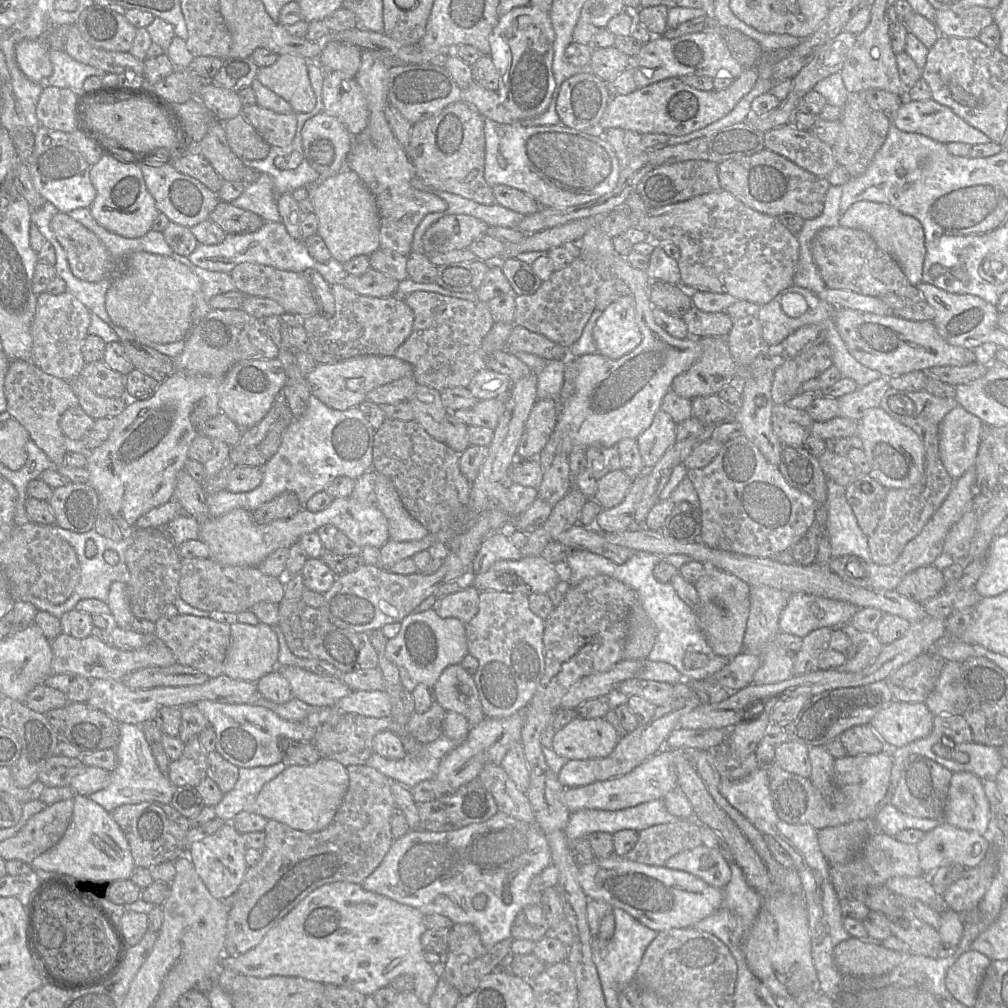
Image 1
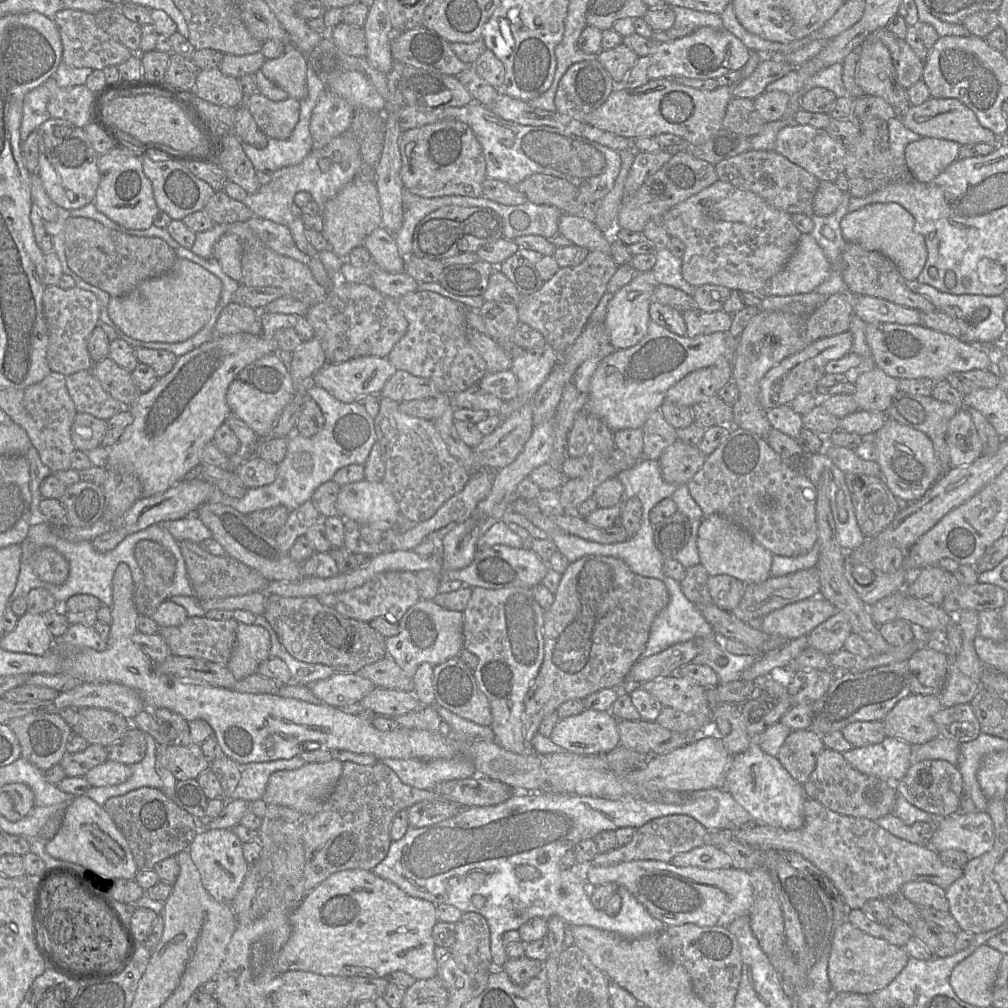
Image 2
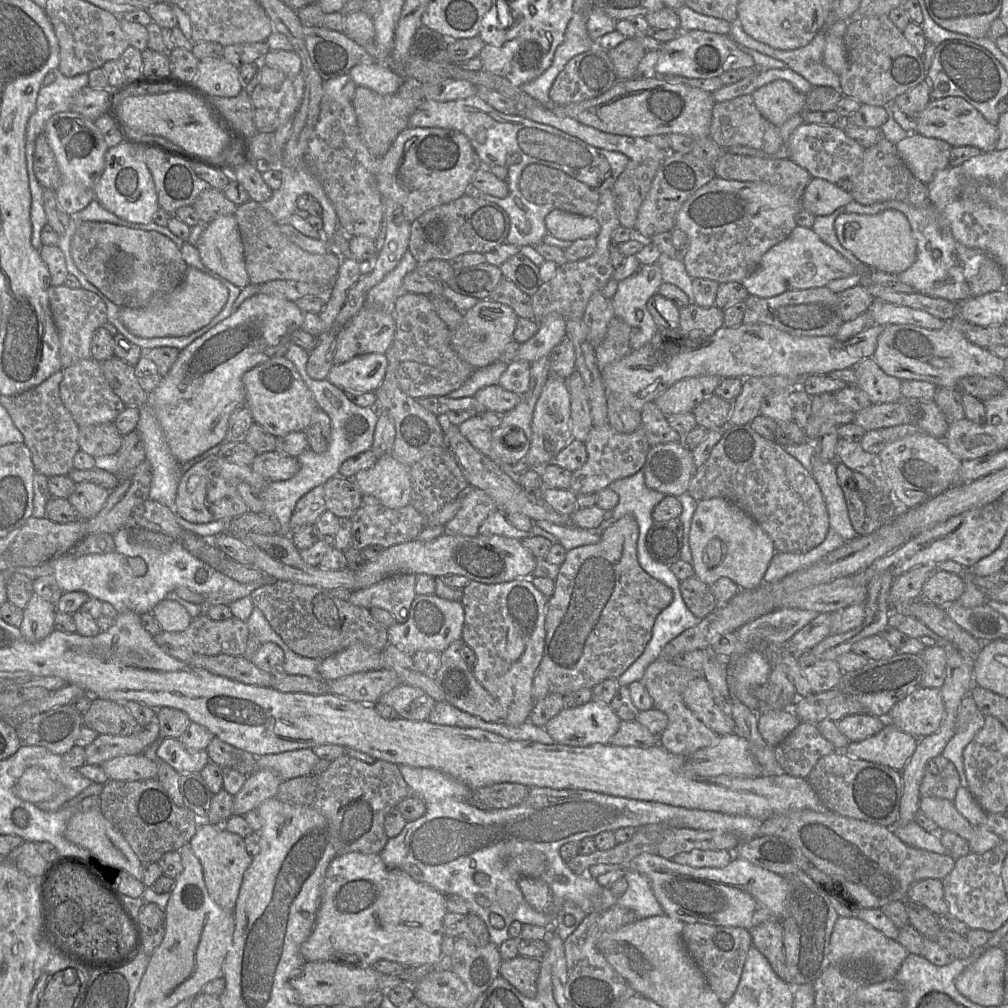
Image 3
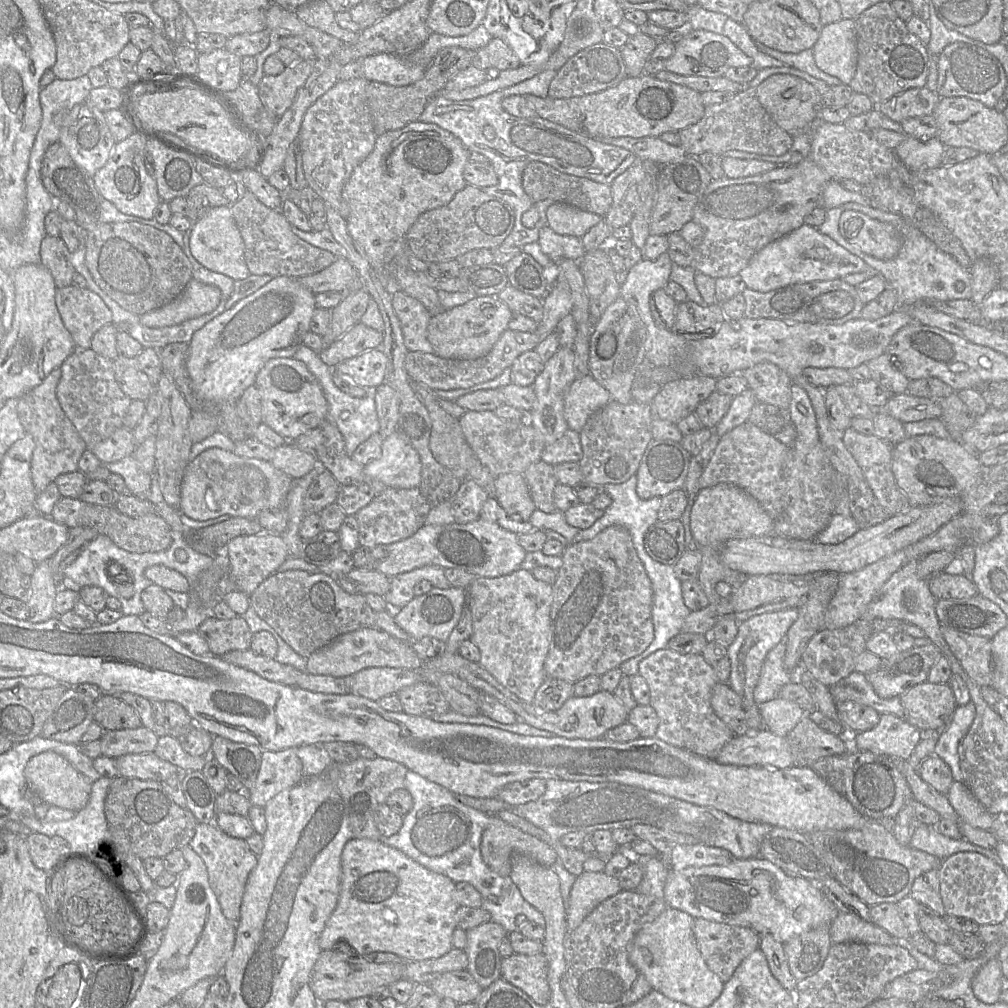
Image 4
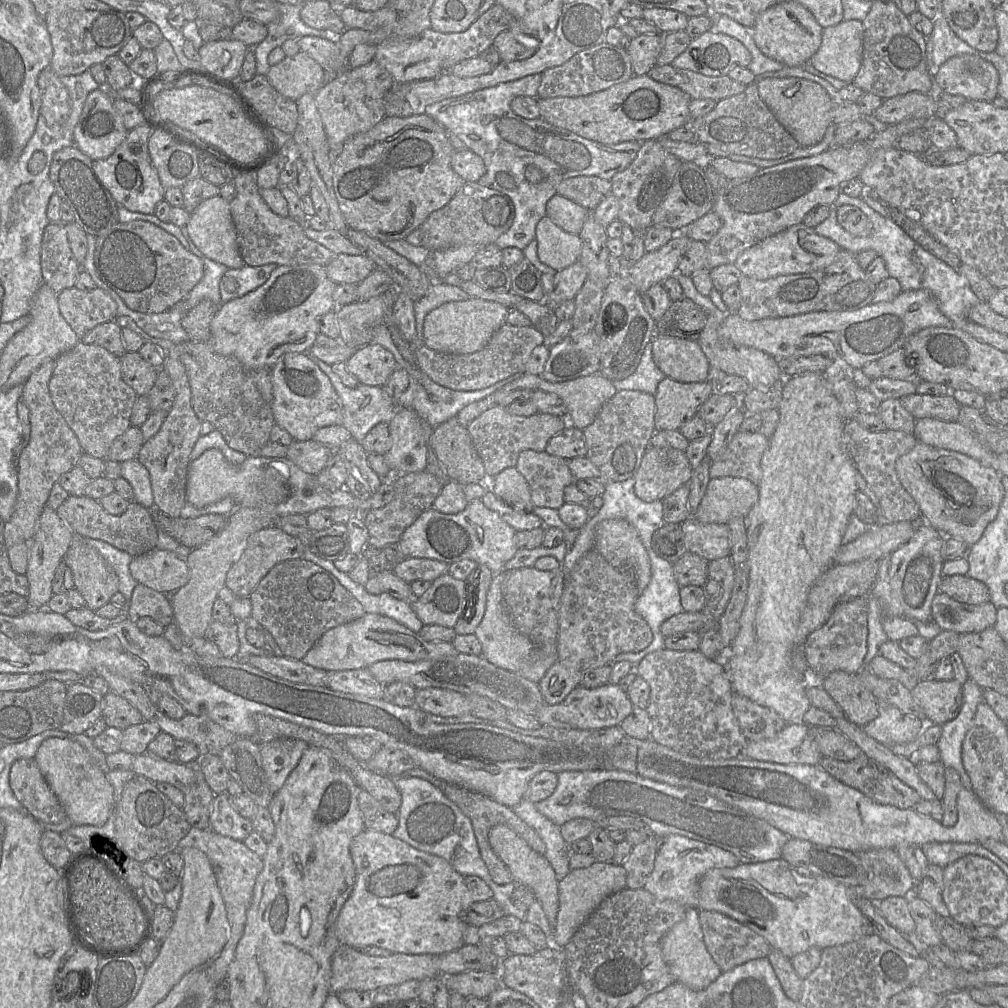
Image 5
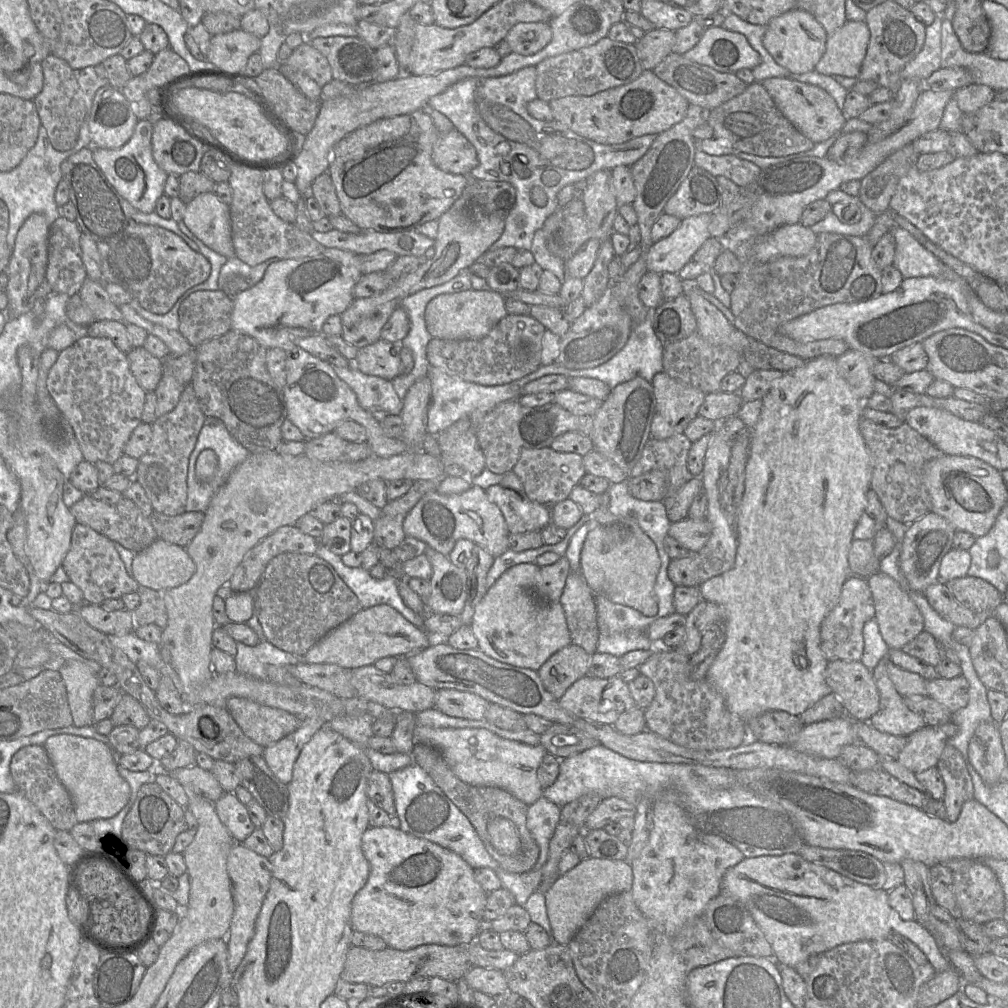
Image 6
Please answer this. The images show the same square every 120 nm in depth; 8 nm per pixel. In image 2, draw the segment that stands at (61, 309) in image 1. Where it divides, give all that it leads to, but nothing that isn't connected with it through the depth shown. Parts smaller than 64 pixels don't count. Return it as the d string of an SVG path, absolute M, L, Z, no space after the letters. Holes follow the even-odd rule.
M48 286L44 290L42 304L48 329L46 358L51 371L68 376L82 370L91 370L94 362L88 352L88 340L100 320L97 297L78 287L62 289Z

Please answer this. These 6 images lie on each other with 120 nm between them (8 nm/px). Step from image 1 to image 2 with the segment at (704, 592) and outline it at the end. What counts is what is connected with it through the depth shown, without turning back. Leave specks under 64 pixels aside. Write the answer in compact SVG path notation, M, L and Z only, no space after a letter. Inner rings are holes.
M730 575L709 576L707 587L713 603L728 612L736 608L745 592L746 584Z

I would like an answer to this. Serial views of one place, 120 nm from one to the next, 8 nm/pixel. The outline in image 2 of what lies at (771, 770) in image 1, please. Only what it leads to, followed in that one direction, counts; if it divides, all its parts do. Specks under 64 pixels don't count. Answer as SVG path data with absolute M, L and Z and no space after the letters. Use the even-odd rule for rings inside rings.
M886 736L878 744L852 747L842 754L859 772L897 785L911 766L911 749L907 742Z

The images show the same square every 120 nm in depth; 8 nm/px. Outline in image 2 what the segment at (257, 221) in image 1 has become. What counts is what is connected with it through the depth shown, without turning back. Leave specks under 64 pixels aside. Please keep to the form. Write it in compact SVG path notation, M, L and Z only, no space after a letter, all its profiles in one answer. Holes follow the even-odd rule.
M224 191L215 192L202 211L214 224L244 222L255 216L250 208L232 199Z

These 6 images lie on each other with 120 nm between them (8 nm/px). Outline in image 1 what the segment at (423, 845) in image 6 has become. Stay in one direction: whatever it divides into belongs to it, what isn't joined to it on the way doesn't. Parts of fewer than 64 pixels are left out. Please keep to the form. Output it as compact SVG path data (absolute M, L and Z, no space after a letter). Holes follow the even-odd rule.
M334 882L307 895L266 934L260 944L239 956L223 956L220 968L256 978L302 977L323 984L343 986L366 997L373 996L380 988L390 986L397 976L406 974L414 978L415 995L428 1006L439 981L439 970L425 959L426 952L421 944L421 935L427 930L424 918L425 915L418 909L366 891L361 884Z

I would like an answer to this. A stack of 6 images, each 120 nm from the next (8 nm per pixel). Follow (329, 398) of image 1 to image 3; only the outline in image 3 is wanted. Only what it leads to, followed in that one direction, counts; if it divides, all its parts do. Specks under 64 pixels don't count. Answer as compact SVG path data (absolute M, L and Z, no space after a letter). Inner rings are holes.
M385 354L360 355L333 365L326 379L342 390L375 392L385 377L387 366Z

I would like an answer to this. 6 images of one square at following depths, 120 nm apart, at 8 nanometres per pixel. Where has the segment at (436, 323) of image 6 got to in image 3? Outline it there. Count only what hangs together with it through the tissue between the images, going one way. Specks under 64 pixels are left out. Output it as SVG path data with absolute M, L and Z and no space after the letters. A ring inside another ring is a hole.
M489 298L480 300L471 309L462 312L463 320L457 330L451 331L450 344L457 355L475 368L489 365L500 358L512 341L518 316L505 304Z

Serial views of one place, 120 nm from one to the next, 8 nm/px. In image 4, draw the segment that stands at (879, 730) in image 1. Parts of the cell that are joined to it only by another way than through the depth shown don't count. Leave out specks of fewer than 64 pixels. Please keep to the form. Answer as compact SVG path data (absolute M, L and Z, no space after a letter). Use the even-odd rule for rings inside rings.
M923 682L900 696L904 719L924 734L940 732L957 708L954 693L948 683Z

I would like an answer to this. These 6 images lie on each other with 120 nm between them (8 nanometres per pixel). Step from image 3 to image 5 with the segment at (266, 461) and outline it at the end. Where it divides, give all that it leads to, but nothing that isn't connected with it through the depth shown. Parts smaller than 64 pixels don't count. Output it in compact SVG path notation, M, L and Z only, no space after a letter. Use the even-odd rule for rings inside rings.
M315 440L293 441L287 446L286 458L304 472L317 475L330 461L334 451Z

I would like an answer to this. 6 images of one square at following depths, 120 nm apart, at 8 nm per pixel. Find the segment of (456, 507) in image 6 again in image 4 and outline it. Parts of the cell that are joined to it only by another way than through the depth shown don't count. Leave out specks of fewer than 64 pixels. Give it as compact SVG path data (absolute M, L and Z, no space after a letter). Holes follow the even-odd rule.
M481 517L467 524L456 522L447 525L424 524L412 536L392 543L388 547L389 554L379 561L377 571L390 578L428 565L444 569L459 568L476 577L495 578L521 568L527 553L519 544L517 534Z

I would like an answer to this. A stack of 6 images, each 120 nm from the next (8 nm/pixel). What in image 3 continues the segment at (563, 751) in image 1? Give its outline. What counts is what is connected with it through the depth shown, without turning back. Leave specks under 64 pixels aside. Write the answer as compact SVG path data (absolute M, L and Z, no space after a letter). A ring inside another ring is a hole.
M590 701L575 708L564 708L544 728L558 744L586 747L610 743L620 723L609 704Z

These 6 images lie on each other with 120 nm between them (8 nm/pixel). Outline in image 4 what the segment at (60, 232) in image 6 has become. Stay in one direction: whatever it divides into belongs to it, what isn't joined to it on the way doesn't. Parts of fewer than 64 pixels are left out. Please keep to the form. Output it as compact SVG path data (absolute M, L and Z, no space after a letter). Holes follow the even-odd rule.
M46 235L40 246L41 264L46 267L57 288L71 286L76 272L71 263L71 253L59 236Z

